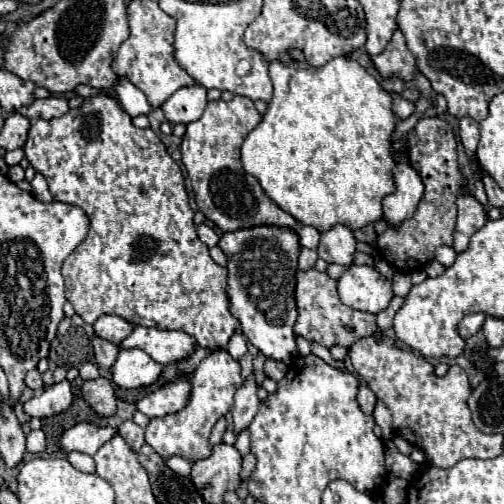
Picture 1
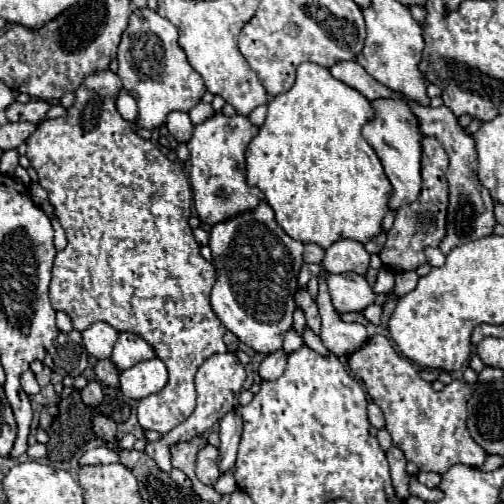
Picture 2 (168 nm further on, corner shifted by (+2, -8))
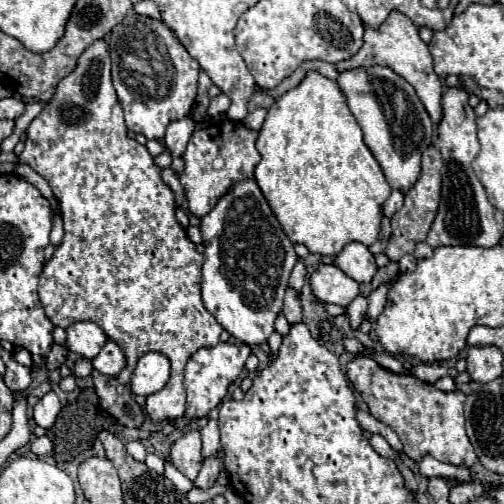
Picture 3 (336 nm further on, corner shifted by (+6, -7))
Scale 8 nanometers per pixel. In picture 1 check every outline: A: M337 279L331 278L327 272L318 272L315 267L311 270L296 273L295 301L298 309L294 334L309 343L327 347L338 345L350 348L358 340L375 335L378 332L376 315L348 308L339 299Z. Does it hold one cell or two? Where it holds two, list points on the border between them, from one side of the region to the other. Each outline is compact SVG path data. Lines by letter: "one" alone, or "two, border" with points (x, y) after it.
A: one

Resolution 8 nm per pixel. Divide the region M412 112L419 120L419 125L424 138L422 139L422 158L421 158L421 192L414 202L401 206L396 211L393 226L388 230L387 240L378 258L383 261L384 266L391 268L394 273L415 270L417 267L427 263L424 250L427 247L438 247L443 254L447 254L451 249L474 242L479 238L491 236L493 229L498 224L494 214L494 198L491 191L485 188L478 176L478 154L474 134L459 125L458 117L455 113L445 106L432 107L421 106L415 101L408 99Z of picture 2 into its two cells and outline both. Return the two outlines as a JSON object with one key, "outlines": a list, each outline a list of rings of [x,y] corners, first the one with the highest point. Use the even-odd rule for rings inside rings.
{"outlines":[[[[408,99],[412,112],[419,120],[421,132],[424,136],[437,138],[449,158],[449,167],[445,171],[448,183],[448,208],[446,213],[446,234],[439,244],[439,250],[447,254],[451,249],[474,242],[479,238],[491,236],[493,229],[498,224],[494,214],[494,198],[491,191],[485,188],[478,176],[478,154],[474,134],[459,125],[458,117],[455,113],[445,106],[432,107],[421,106],[415,101]]],[[[424,136],[422,139],[421,192],[414,202],[401,206],[396,211],[393,226],[388,230],[387,240],[378,258],[394,273],[415,270],[427,263],[424,250],[439,247],[446,234],[446,213],[448,208],[448,183],[445,171],[449,167],[447,152],[437,138]]]]}

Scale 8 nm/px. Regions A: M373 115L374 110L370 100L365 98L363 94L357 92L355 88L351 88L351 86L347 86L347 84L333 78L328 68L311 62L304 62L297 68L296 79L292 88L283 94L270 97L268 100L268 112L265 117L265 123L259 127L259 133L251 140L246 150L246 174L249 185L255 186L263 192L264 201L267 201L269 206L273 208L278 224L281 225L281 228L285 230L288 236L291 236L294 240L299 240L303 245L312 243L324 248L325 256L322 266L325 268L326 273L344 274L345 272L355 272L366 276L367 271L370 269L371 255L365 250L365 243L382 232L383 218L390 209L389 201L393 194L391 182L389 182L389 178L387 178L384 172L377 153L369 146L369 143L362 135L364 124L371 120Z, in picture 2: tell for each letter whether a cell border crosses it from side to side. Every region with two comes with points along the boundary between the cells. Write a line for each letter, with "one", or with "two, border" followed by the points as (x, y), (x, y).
A: two, border (364, 245), (355, 239), (344, 238), (334, 241), (325, 250)

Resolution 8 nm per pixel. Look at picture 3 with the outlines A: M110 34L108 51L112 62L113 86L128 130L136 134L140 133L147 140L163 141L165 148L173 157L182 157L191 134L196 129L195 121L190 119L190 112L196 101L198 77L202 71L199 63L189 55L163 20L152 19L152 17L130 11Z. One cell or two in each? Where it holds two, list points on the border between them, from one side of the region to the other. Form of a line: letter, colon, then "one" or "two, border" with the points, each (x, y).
A: two, border (189, 116), (173, 120), (166, 127), (163, 140)

